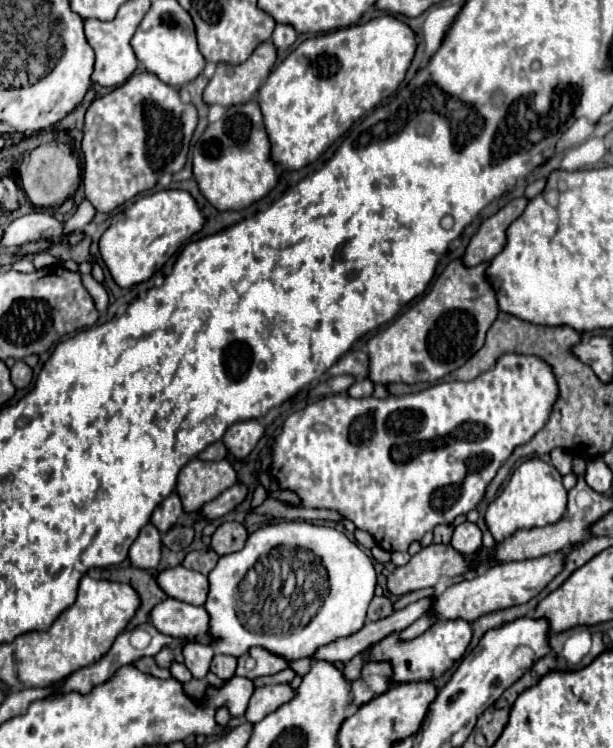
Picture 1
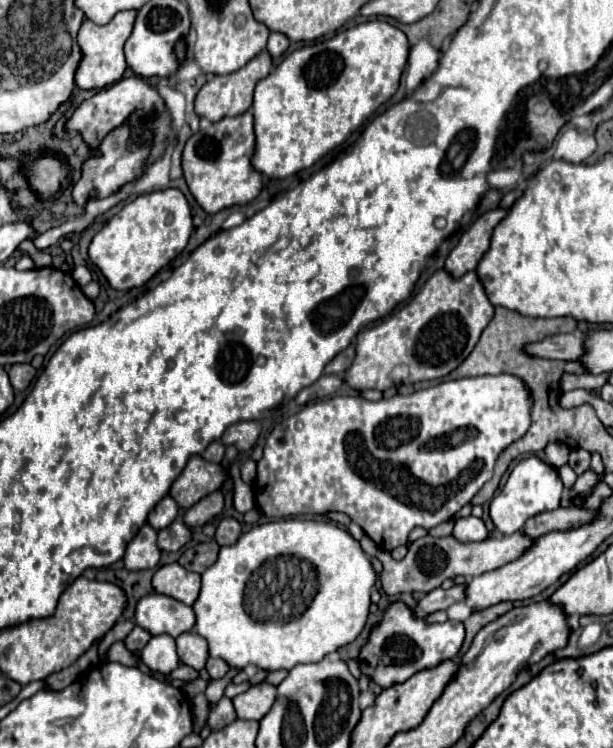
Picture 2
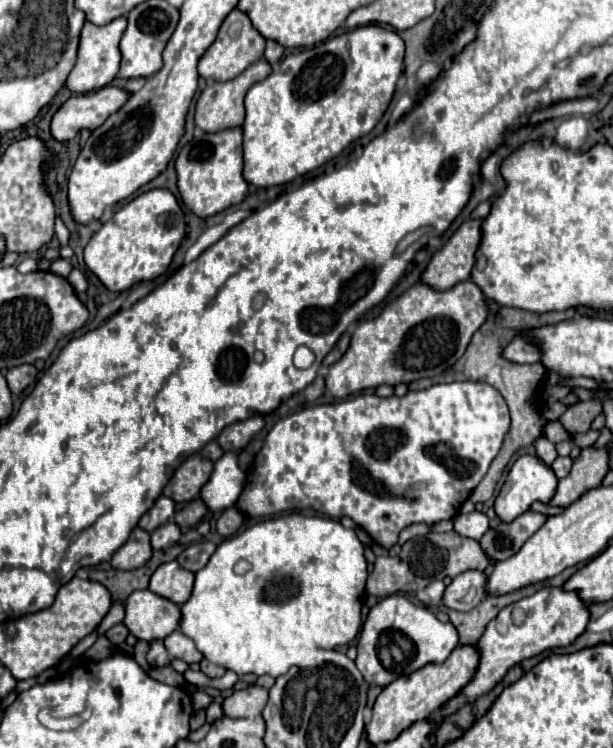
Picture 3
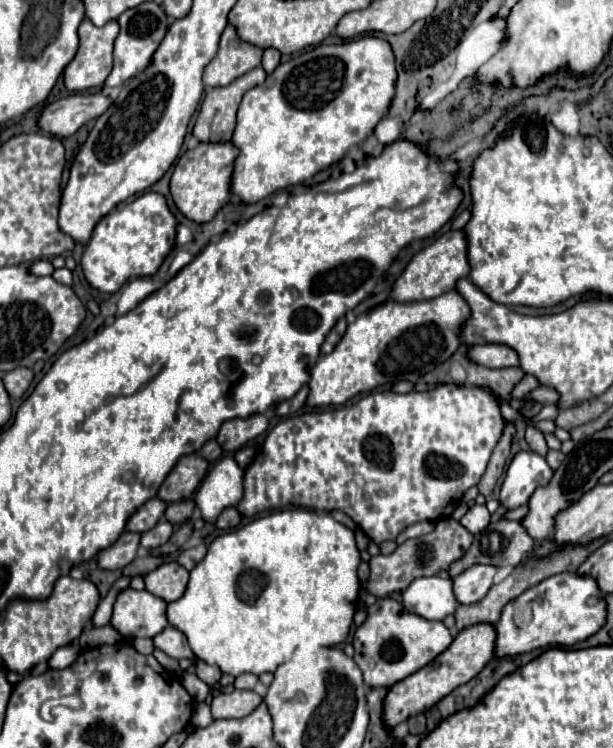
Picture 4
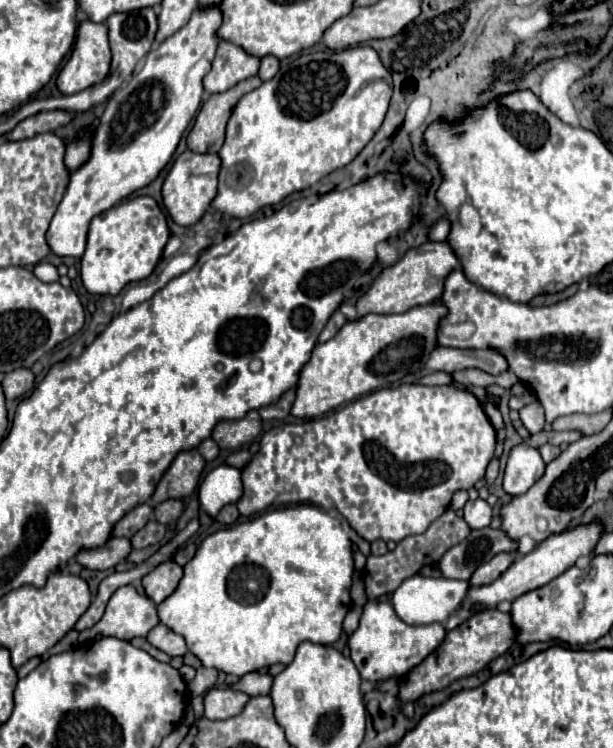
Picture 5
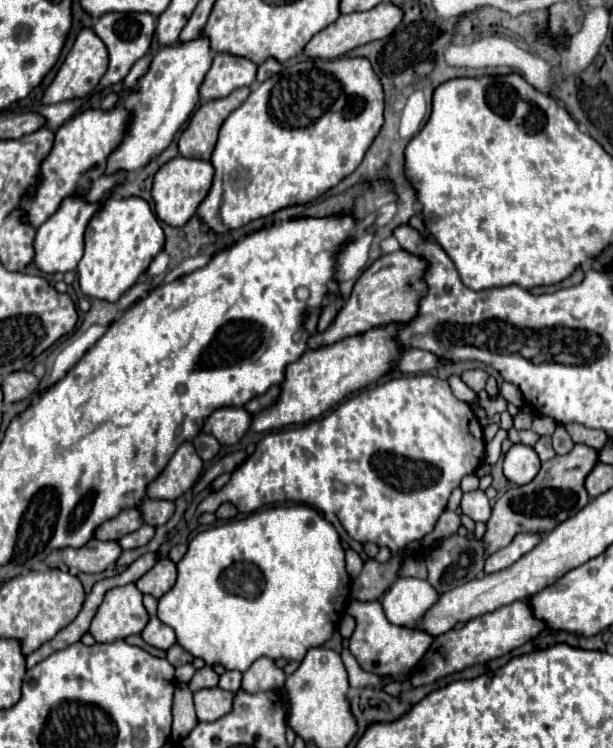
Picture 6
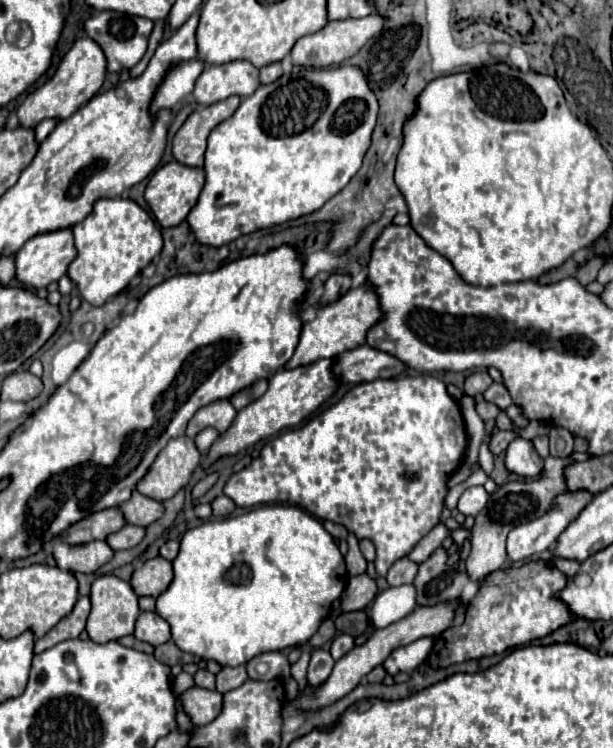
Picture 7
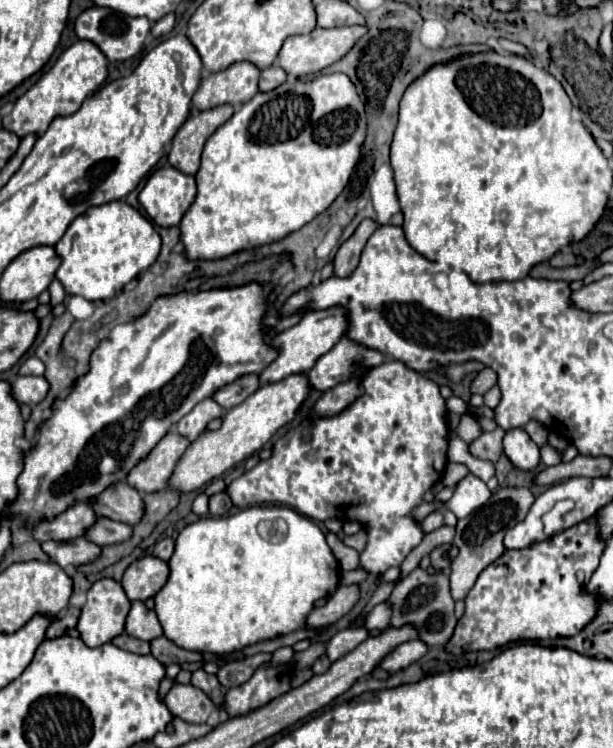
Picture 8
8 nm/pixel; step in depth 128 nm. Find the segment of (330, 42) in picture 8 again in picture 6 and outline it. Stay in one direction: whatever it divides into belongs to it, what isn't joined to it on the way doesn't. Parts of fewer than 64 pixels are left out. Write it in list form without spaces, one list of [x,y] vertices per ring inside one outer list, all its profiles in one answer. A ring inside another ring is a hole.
[[[380,2],[378,6],[374,6],[372,10],[366,12],[352,12],[352,14],[342,14],[334,24],[330,24],[328,28],[324,28],[322,32],[318,32],[304,48],[304,52],[312,58],[326,58],[326,60],[334,60],[346,52],[350,52],[356,46],[368,44],[372,40],[380,40],[380,38],[388,38],[396,26],[402,22],[404,18],[404,10],[400,6],[396,6],[394,2]]]

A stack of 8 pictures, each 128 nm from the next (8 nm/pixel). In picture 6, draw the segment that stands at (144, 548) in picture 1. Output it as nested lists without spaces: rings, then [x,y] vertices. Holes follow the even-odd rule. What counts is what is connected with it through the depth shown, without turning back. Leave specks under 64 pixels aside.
[[[94,538],[84,548],[66,548],[62,554],[68,568],[76,568],[86,574],[98,574],[120,558],[122,548],[118,542],[102,542]]]

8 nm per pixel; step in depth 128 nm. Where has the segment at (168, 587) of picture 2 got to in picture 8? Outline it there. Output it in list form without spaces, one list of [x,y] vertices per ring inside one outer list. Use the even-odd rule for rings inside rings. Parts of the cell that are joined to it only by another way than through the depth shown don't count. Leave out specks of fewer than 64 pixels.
[[[146,556],[128,566],[122,578],[122,586],[128,598],[134,602],[154,598],[166,584],[166,580],[168,580],[168,564],[156,556]]]

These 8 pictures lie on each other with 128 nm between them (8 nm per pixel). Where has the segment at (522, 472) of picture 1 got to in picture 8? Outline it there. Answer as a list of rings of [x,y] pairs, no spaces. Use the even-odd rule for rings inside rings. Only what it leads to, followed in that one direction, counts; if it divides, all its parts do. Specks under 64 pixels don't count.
[[[512,428],[506,432],[504,454],[510,458],[514,468],[522,472],[534,472],[540,464],[540,448],[522,428]]]

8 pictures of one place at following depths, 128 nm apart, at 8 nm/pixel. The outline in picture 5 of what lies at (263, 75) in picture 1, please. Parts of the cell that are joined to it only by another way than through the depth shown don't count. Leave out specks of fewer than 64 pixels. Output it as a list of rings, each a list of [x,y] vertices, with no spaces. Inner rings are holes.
[[[250,76],[226,92],[212,94],[200,108],[196,122],[188,134],[188,148],[192,152],[218,152],[224,144],[228,118],[238,100],[262,84],[260,76]]]

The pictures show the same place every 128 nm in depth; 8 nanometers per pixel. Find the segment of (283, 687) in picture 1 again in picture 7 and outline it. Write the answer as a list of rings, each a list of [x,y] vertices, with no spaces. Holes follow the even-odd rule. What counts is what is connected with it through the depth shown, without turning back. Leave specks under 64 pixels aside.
[[[194,686],[184,692],[182,706],[186,714],[192,718],[194,726],[202,726],[210,724],[222,712],[222,700],[224,696],[220,692]]]

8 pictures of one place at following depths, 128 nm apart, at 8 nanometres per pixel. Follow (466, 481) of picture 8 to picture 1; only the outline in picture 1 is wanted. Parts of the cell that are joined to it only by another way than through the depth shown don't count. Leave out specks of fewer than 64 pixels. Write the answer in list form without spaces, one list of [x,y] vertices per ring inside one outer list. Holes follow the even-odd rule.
[[[464,522],[464,524],[454,528],[454,536],[452,536],[450,544],[460,554],[474,556],[482,548],[482,532],[480,532],[480,528],[476,524]]]

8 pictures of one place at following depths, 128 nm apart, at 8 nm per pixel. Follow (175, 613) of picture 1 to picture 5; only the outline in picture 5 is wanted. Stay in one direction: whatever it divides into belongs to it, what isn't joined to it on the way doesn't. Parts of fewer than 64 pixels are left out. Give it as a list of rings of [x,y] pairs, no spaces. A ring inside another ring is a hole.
[[[122,586],[112,594],[102,620],[94,628],[80,632],[80,642],[94,640],[96,632],[102,636],[132,640],[136,636],[148,636],[158,624],[156,604],[146,594],[138,594],[134,586]]]

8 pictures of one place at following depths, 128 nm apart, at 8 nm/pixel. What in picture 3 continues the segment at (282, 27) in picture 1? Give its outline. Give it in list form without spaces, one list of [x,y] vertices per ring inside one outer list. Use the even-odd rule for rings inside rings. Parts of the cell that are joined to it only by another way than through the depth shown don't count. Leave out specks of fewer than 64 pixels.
[[[268,40],[266,42],[266,52],[264,52],[264,58],[270,62],[270,64],[276,64],[284,54],[284,46],[280,46],[276,40]]]

